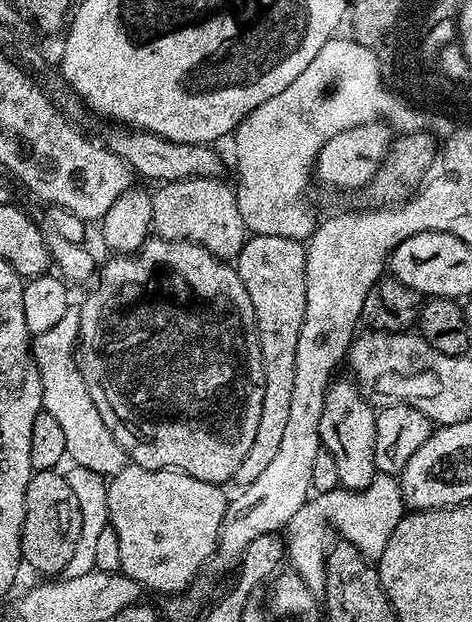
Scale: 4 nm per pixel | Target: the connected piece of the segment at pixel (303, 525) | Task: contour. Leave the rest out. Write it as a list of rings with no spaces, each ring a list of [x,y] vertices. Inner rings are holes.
[[[375,474],[368,488],[362,490],[343,489],[341,487],[332,491],[317,493],[307,498],[304,506],[292,515],[284,530],[284,538],[287,544],[287,560],[291,570],[301,575],[302,582],[311,589],[320,589],[324,586],[326,556],[330,547],[332,531],[329,523],[336,529],[336,534],[341,540],[348,541],[357,547],[362,554],[369,559],[376,559],[383,553],[388,545],[388,539],[395,531],[396,525],[406,514],[403,503],[401,482],[391,474]]]

